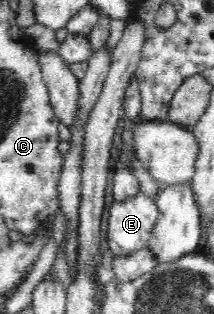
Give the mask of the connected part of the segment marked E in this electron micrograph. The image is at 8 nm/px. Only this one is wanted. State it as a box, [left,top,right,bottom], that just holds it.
[107,191,159,256]

